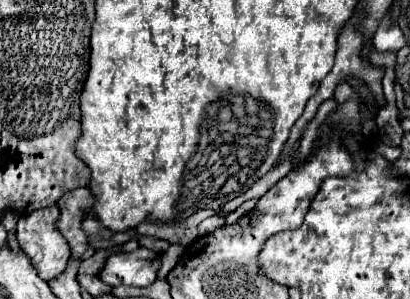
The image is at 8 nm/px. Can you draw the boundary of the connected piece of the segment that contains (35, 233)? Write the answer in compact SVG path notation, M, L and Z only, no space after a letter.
M53 205L53 207L47 207L47 209L39 209L35 213L23 215L23 217L19 217L19 223L17 223L17 241L19 241L19 247L29 255L31 263L39 271L39 277L45 279L45 281L51 281L51 279L59 277L65 271L67 261L71 257L71 249L69 249L67 241L55 229L57 217L59 217L59 209Z

